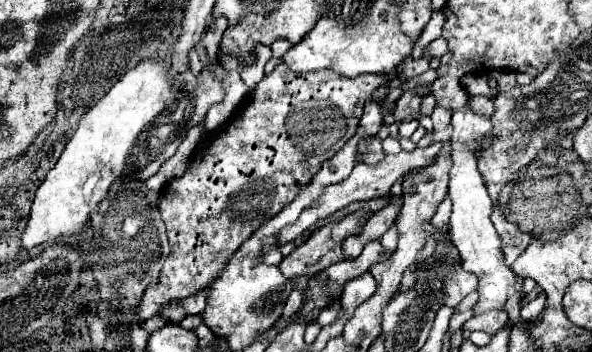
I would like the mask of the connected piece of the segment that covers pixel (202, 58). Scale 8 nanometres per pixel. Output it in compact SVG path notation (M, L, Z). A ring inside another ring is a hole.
M216 18L210 28L206 28L202 40L194 46L194 50L190 50L190 70L192 72L200 72L202 68L216 64L218 62L218 44L222 40L224 30L228 28L226 18Z

